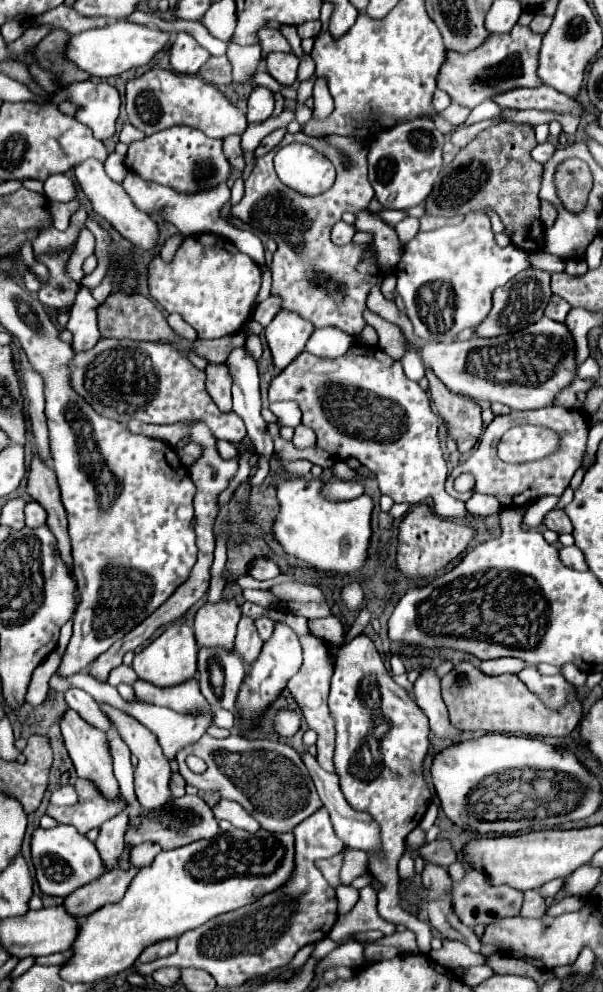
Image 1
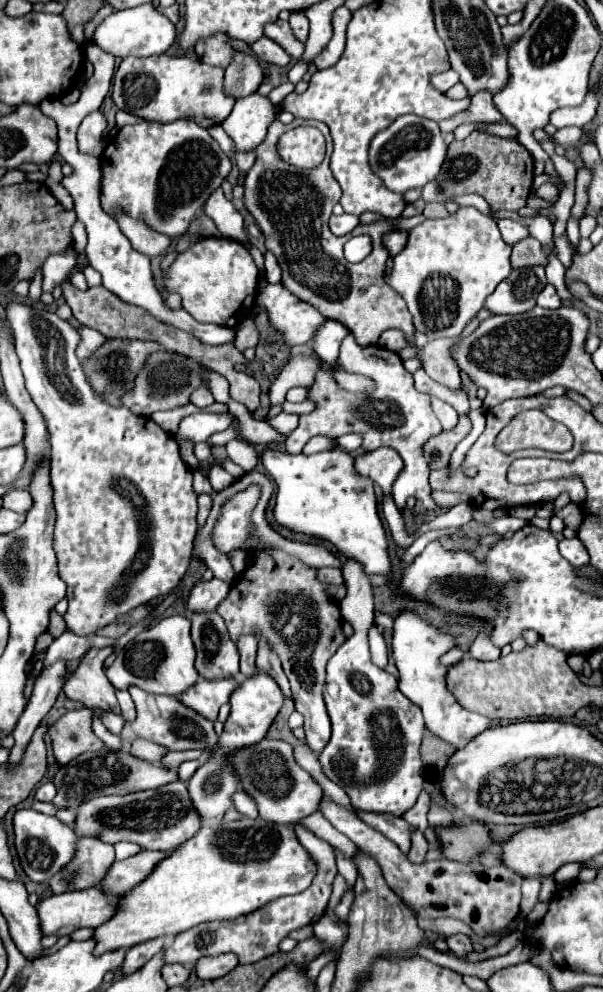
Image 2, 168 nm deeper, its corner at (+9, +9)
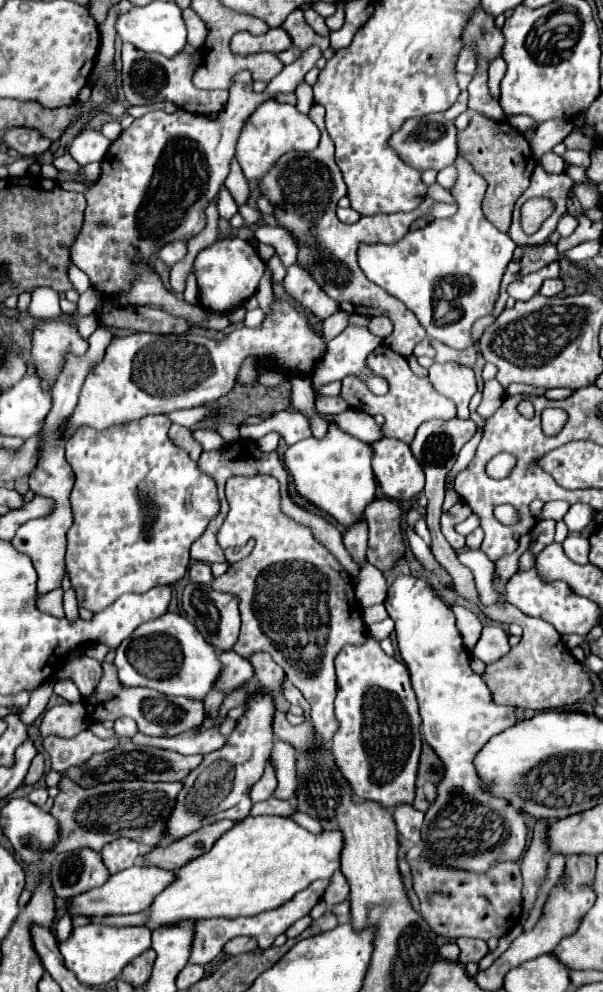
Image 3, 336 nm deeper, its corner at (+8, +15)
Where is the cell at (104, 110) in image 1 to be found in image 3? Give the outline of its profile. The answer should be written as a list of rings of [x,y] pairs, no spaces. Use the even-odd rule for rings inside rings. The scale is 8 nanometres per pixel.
[[[83,129],[79,133],[79,137],[75,137],[75,141],[71,143],[69,147],[69,153],[71,157],[83,167],[87,163],[93,163],[93,161],[101,161],[109,149],[111,141],[101,133],[101,131],[95,131],[95,129]]]

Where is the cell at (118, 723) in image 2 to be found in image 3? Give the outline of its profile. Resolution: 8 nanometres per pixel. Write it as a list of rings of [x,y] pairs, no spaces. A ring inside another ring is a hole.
[[[119,717],[119,719],[115,719],[115,733],[119,737],[133,737],[137,733],[137,725],[129,717]]]

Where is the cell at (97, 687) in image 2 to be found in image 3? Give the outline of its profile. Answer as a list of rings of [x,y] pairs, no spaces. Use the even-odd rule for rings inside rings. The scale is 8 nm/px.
[[[79,655],[73,661],[69,661],[57,673],[57,679],[63,679],[63,677],[73,679],[77,689],[81,691],[81,697],[85,699],[85,697],[95,693],[99,681],[101,681],[101,675],[103,675],[103,667],[101,667],[101,663],[97,659],[91,659],[87,655]]]

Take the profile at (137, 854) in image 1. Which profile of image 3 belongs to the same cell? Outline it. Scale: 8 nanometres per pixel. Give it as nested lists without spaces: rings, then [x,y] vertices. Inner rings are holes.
[[[121,837],[121,839],[105,845],[101,849],[101,855],[105,859],[109,873],[117,873],[117,871],[123,871],[123,869],[129,869],[135,865],[135,861],[139,857],[139,843],[133,839]]]

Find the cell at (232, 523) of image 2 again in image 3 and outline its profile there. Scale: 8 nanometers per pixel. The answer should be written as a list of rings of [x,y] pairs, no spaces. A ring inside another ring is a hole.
[[[269,475],[231,477],[225,485],[229,513],[217,533],[217,543],[239,545],[255,539],[253,551],[229,565],[227,573],[213,581],[213,589],[231,593],[239,599],[241,633],[233,651],[249,657],[253,651],[269,651],[277,665],[283,667],[289,681],[303,693],[311,705],[311,723],[323,741],[331,741],[337,731],[333,699],[337,693],[333,659],[347,643],[365,639],[361,605],[355,599],[349,573],[317,543],[309,529],[285,517],[279,509],[279,485]],[[315,641],[325,641],[319,669],[311,673]]]

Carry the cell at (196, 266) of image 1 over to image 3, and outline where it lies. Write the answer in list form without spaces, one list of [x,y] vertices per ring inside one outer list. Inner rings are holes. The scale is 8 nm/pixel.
[[[217,239],[197,255],[193,273],[199,287],[199,305],[211,313],[227,315],[233,309],[245,305],[247,299],[257,291],[259,279],[265,273],[265,265],[249,241]]]

